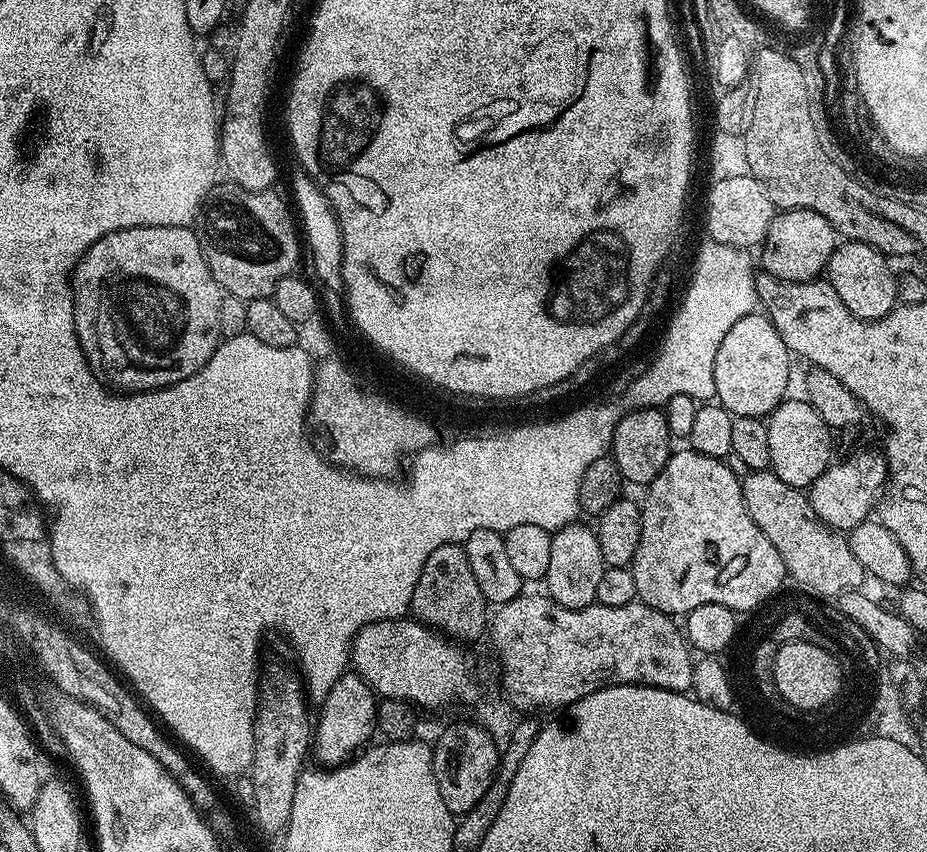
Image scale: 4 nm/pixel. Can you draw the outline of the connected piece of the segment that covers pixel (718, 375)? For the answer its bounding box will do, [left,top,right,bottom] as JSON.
[714,311,794,418]

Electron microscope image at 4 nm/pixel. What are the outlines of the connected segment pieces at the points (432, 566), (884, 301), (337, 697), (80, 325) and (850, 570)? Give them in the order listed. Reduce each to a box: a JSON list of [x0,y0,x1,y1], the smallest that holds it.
[[410,544,490,642],[826,240,897,320],[310,674,378,766],[70,226,222,394],[741,469,866,598]]

